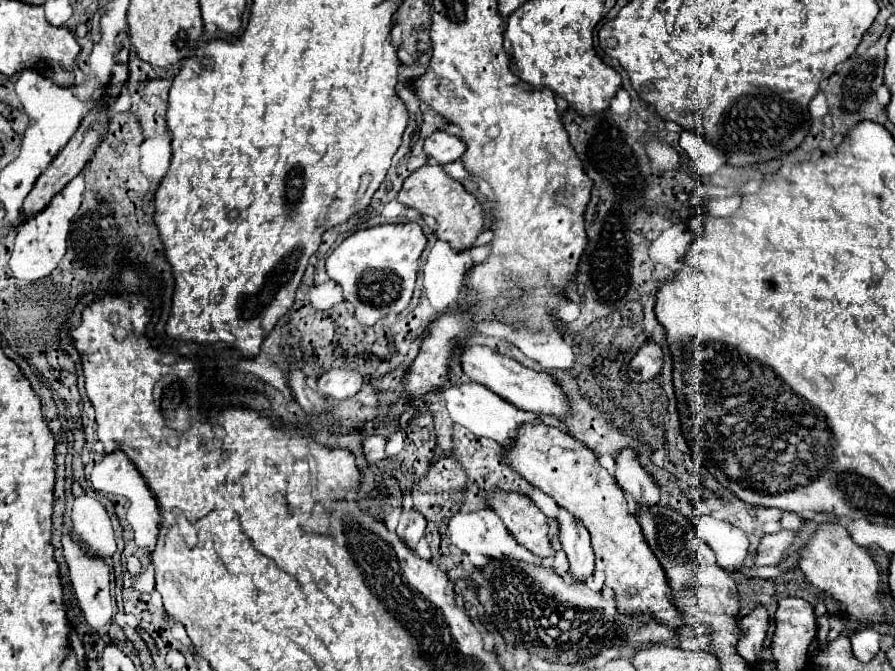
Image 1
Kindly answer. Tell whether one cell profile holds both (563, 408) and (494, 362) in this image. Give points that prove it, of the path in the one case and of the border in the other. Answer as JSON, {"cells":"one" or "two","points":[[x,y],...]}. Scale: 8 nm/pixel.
{"cells":"one","points":[[511,391]]}

